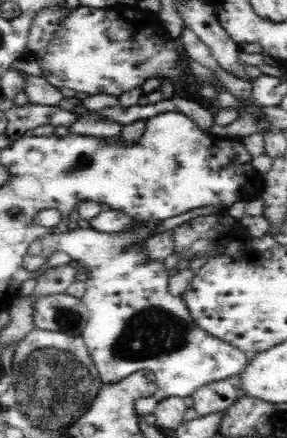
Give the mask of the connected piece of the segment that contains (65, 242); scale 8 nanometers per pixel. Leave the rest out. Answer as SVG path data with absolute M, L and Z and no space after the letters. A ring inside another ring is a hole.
M82 223L75 229L51 232L32 241L23 266L28 271L36 270L54 252L62 252L90 270L86 294L81 298L89 317L81 337L102 384L116 384L137 370L152 370L158 393L137 405L136 415L142 417L153 414L161 400L192 397L201 386L232 379L247 359L245 352L200 330L191 321L181 294L170 296L167 293L168 269L164 269L160 260L149 261L145 252L141 252L141 244L150 236L150 230L151 225L142 224L141 228L128 234L102 234ZM136 240L141 240L139 246L122 249Z

